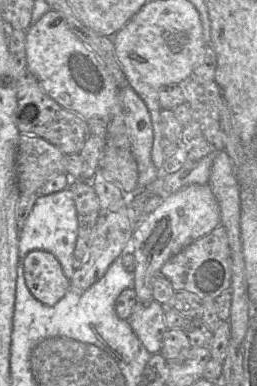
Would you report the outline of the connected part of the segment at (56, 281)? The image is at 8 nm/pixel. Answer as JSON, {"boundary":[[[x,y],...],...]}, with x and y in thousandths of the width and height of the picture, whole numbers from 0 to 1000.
{"boundary":[[[125,648],[89,671],[89,707],[125,767],[210,793],[276,749],[218,666],[171,648]]]}

